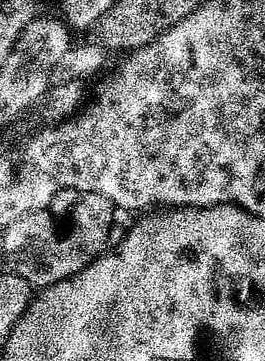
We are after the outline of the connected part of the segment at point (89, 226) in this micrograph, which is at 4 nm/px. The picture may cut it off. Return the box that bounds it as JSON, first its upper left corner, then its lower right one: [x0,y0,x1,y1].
[33,194,117,285]

